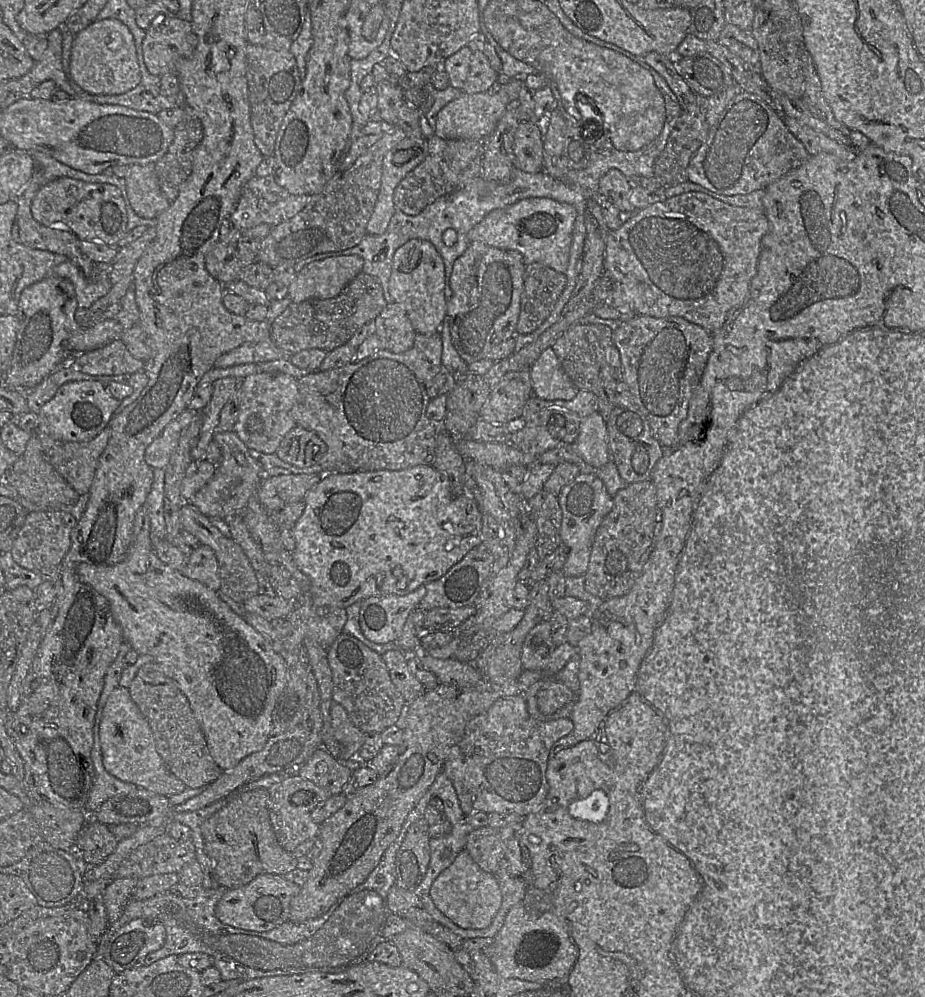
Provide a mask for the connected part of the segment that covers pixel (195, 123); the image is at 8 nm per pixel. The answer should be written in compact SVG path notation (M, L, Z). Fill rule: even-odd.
M184 104L183 120L174 127L174 138L167 152L155 164L154 169L164 196L173 202L179 193L179 187L192 170L192 153L203 138L203 127L191 107Z

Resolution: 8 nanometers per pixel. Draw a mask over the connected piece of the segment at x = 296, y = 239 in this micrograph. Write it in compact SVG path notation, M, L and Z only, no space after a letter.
M396 127L390 133L360 136L353 141L344 161L324 188L320 192L309 196L306 206L298 214L273 226L270 233L260 241L257 262L263 262L271 267L281 264L295 264L316 254L336 252L358 245L367 233L366 226L377 200L383 157L405 138L404 131Z

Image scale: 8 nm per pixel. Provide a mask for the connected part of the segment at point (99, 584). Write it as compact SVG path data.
M141 506L135 515L133 539L124 560L111 566L96 566L88 563L80 563L76 567L76 573L80 581L91 586L108 600L113 617L121 627L124 641L129 643L131 648L137 651L139 655L152 656L154 661L162 666L163 672L177 682L179 689L187 697L193 714L202 729L210 755L222 771L230 770L247 756L261 751L271 737L271 715L279 695L286 686L287 667L282 656L273 649L267 639L222 601L217 592L201 582L185 576L180 570L168 568L156 558L152 553L149 542L149 520L147 508Z

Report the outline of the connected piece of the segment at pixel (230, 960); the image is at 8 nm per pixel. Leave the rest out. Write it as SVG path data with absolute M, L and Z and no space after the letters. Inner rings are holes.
M440 772L418 804L410 811L399 835L386 849L379 864L370 873L368 878L339 899L320 917L303 922L287 921L272 930L264 932L233 928L221 923L215 915L216 905L227 889L224 887L218 887L217 889L205 889L202 887L198 889L198 894L193 899L180 898L170 892L160 893L145 900L132 899L125 907L118 924L125 924L133 919L141 918L148 922L159 922L164 926L166 931L164 945L160 949L145 956L143 960L144 966L148 966L169 956L179 956L188 953L205 953L213 957L213 966L218 969L221 974L221 979L223 980L252 980L261 977L292 975L310 971L327 973L343 971L352 965L367 960L373 949L381 942L386 941L383 935L383 929L388 916L392 913L387 904L387 896L391 887L394 886L396 882L396 854L411 824L424 818L426 807L433 797L441 799L445 807L447 804L452 804L452 809L455 803L460 804L452 782L444 772Z

